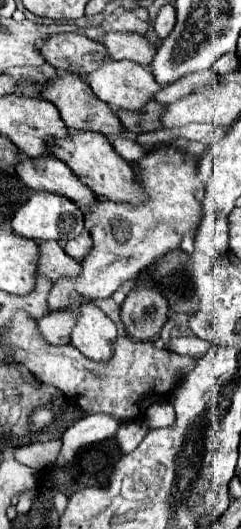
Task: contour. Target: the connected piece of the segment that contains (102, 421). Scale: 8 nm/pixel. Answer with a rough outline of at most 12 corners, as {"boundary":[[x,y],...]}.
{"boundary":[[85,415],[63,433],[53,469],[67,467],[81,447],[115,437],[121,421]]}

